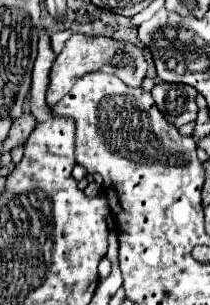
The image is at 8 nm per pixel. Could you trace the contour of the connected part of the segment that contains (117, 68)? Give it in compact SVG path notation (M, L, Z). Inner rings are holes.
M75 33L71 35L71 39L65 43L63 51L57 55L57 59L51 65L45 101L49 105L55 105L63 95L69 93L69 89L81 75L91 71L111 73L111 75L117 75L129 87L141 87L141 81L145 79L147 63L149 63L149 53L141 47L141 43L121 43L107 37L87 37L87 35Z

